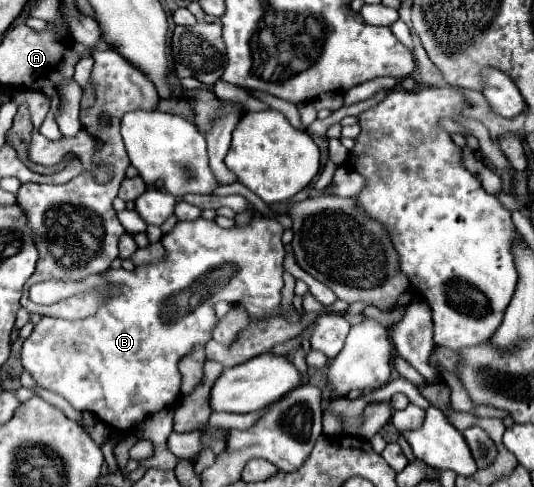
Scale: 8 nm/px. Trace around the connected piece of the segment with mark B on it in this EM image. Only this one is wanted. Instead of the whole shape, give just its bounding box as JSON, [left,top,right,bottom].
[22,215,286,431]

